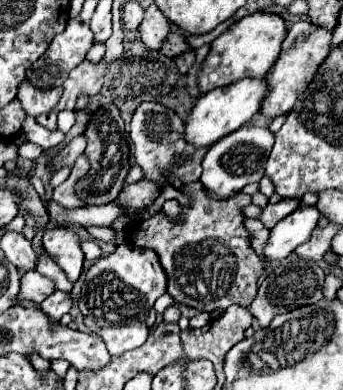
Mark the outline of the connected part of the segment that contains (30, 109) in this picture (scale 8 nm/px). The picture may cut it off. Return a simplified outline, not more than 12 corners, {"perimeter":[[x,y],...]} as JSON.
{"perimeter":[[24,79],[17,97],[28,115],[40,117],[58,105],[63,88],[40,91]]}

